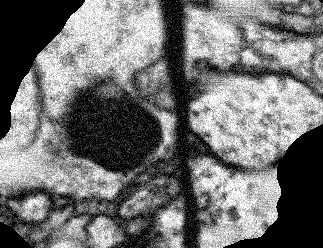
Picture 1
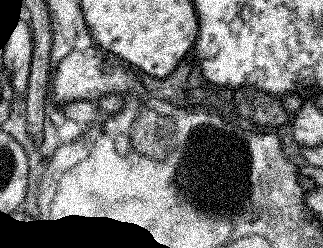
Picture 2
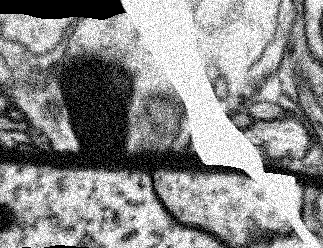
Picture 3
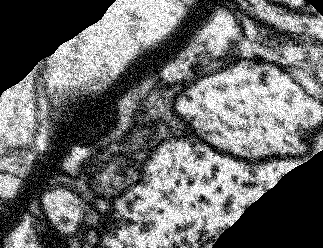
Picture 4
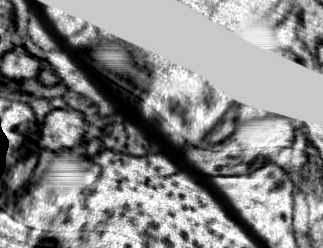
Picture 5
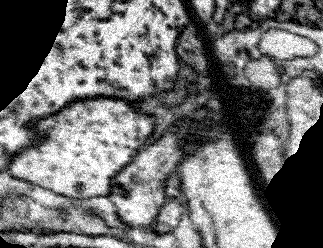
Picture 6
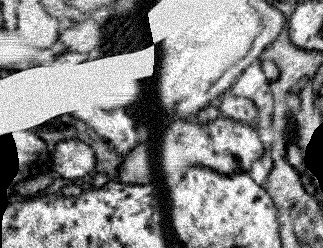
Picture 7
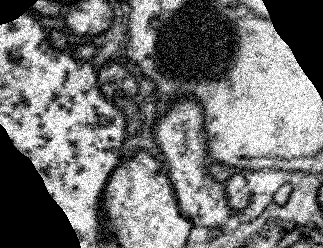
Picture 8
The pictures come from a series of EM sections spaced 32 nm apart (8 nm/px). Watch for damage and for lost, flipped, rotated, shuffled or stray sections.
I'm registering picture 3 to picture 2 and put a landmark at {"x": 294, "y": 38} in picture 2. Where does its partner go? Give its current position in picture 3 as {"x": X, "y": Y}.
{"x": 52, "y": 199}

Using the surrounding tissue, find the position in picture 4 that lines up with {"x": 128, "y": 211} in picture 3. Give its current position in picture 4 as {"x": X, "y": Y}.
{"x": 209, "y": 186}

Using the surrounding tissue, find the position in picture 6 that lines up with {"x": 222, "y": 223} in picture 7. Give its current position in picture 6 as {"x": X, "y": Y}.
{"x": 79, "y": 144}

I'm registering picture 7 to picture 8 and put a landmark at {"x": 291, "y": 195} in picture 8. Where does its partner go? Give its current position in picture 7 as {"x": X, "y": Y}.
{"x": 278, "y": 65}

